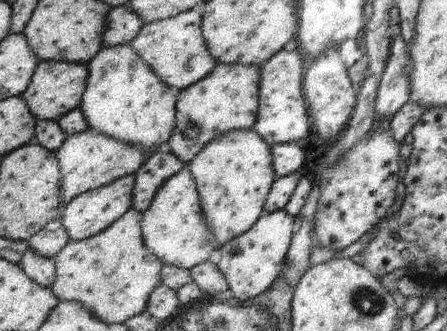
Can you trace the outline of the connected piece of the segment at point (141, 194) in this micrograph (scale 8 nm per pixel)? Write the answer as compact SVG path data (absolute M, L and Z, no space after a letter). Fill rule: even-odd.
M168 149L148 157L143 167L135 174L133 209L142 213L149 211L160 187L186 167L187 164Z

